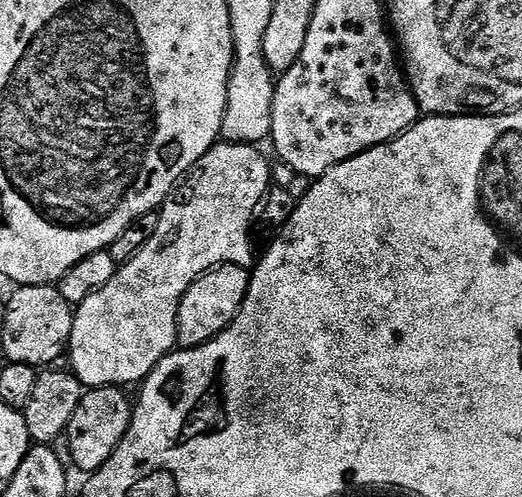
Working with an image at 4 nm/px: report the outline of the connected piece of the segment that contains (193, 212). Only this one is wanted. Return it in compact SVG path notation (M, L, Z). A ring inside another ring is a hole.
M218 142L209 152L198 161L195 168L184 177L182 183L173 191L172 195L164 201L159 209L160 217L158 218L158 230L154 230L154 238L150 238L150 242L146 242L146 246L142 246L142 250L134 258L130 258L130 262L119 265L117 267L114 278L110 278L110 282L106 282L106 286L102 286L102 290L98 290L94 294L90 294L90 298L86 298L86 302L82 302L76 309L72 318L72 333L68 339L67 355L72 356L72 365L70 371L73 376L79 378L80 383L85 389L90 388L111 388L113 386L128 386L124 384L139 385L154 370L154 366L158 366L158 362L162 362L162 358L167 356L169 352L177 347L177 328L179 326L179 306L183 300L183 296L200 276L204 276L207 272L222 264L236 264L238 267L251 269L254 264L254 256L252 260L252 215L257 215L258 209L265 203L266 197L270 191L272 180L272 168L268 165L266 157L260 153L259 147L250 144L229 144L227 142Z

